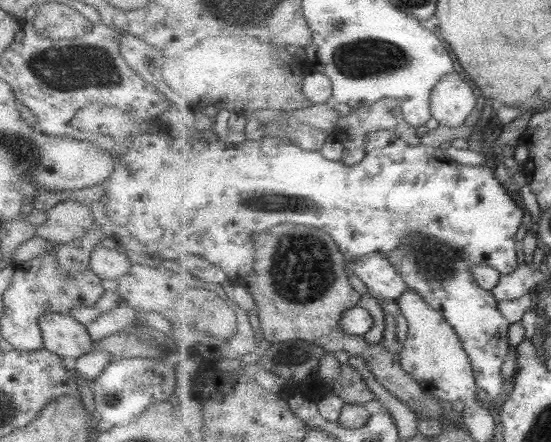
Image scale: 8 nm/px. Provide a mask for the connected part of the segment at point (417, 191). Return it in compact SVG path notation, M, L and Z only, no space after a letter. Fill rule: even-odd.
M184 124L178 129L174 129L169 133L163 131L143 132L132 138L132 145L128 147L124 154L120 156L119 161L116 162L113 172L105 179L99 186L103 189L105 197L104 214L108 217L108 224L113 223L123 227L131 235L137 237L139 242L146 243L155 248L159 257L163 260L174 260L181 256L199 256L219 267L222 267L228 272L247 271L250 266L253 266L255 261L255 242L253 235L259 231L267 231L269 227L277 227L283 223L297 223L297 225L307 225L323 229L333 237L348 261L355 258L362 258L369 254L383 254L391 260L395 269L403 276L409 290L415 290L417 294L423 296L423 299L439 311L440 314L447 319L447 322L457 330L463 348L467 350L469 358L471 358L471 365L473 366L473 374L475 374L475 381L479 388L483 388L486 393L486 404L492 409L490 401L500 397L501 393L505 391L505 379L501 375L501 365L507 359L509 353L509 341L507 340L507 331L509 331L509 324L511 324L499 309L498 299L495 297L493 291L487 291L482 288L478 280L475 279L474 272L471 268L475 264L485 262L503 274L513 273L519 265L519 257L515 253L515 235L521 229L523 223L523 211L519 205L513 201L513 197L505 191L505 187L495 179L493 168L488 166L487 161L481 163L479 166L464 165L457 163L457 161L449 161L445 158L443 152L437 148L427 147L425 145L411 146L406 142L399 132L393 130L379 130L367 134L367 155L366 158L356 165L348 165L342 160L332 161L325 159L319 151L307 151L306 148L299 147L293 143L280 142L275 137L260 137L256 139L248 139L243 143L231 145L217 137L214 129L208 125L197 124L190 126ZM287 203L299 203L299 209L287 209Z

